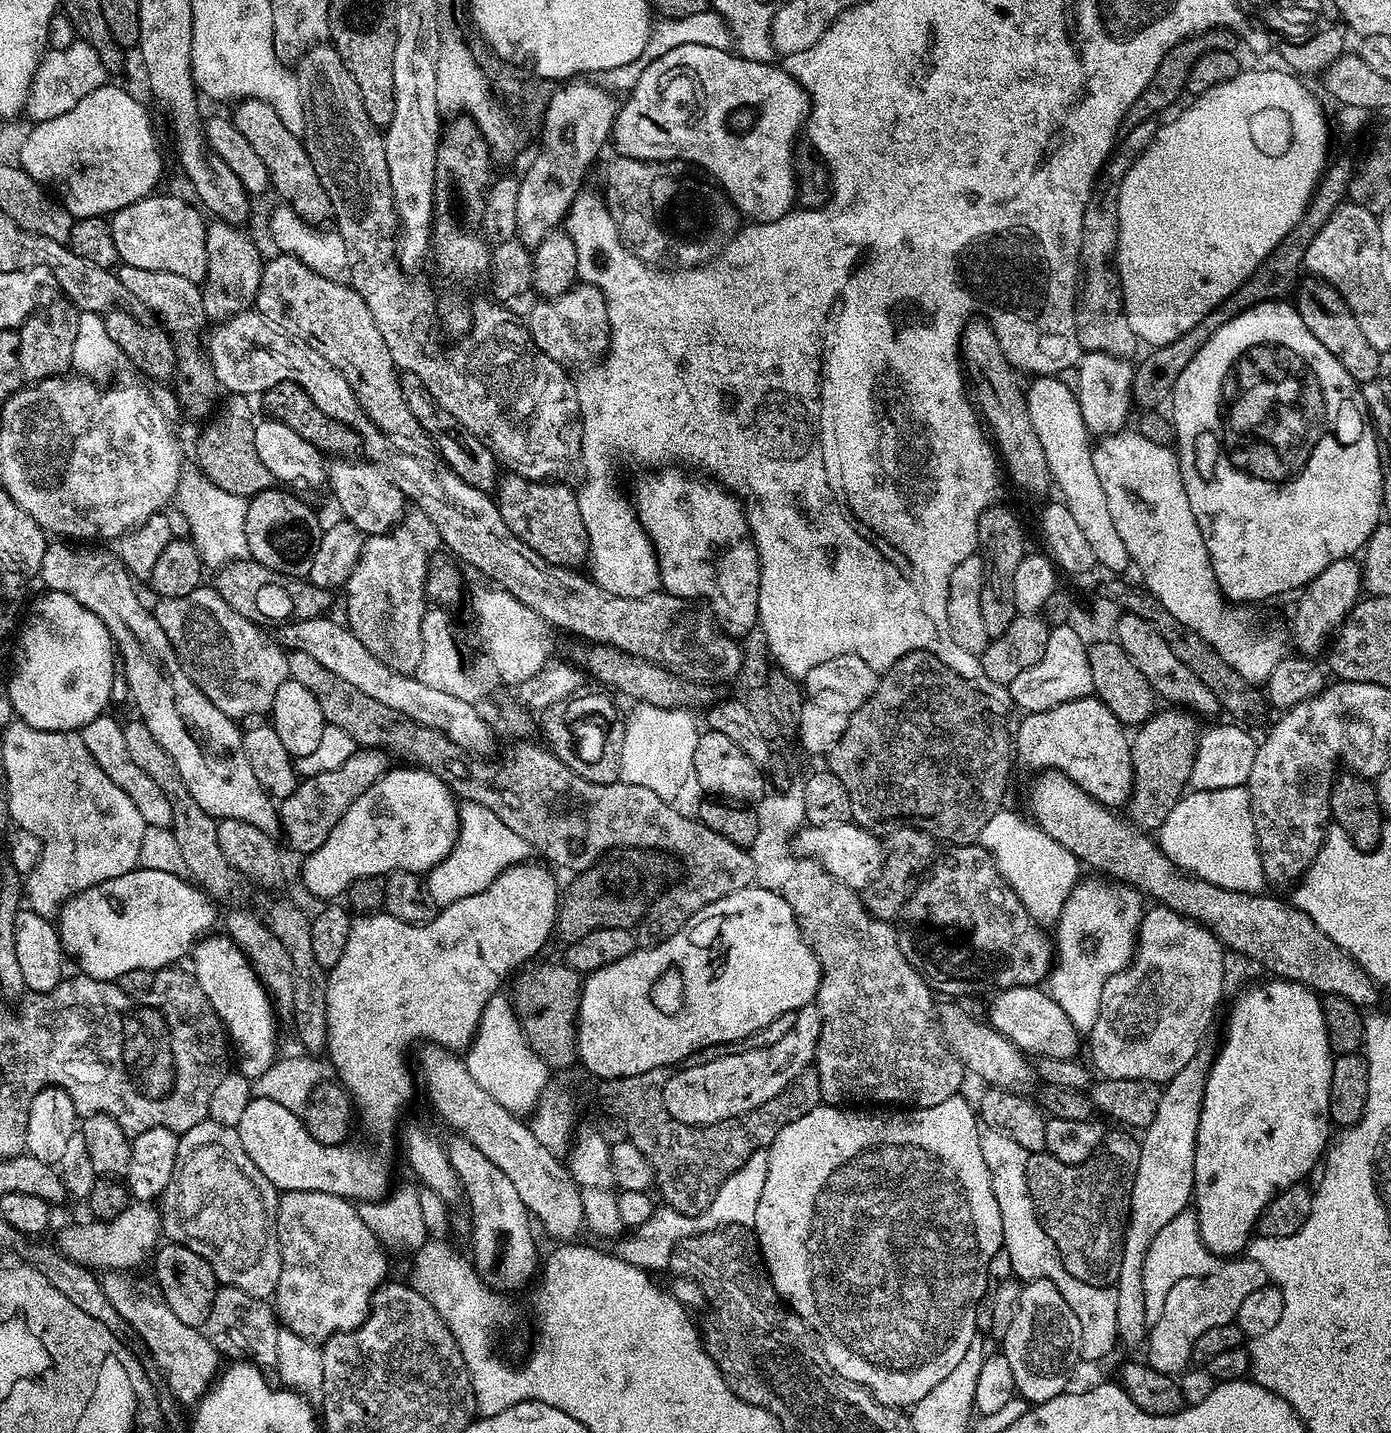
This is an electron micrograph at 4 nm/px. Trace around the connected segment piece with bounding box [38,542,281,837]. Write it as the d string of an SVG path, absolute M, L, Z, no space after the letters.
M72 542L49 543L46 554L38 558L38 575L49 592L65 592L70 594L86 610L98 614L112 635L112 643L118 653L122 665L122 680L128 683L128 692L136 703L139 719L154 734L158 746L174 758L174 766L178 766L178 774L182 774L182 782L186 782L186 790L194 797L194 802L206 810L217 821L237 820L250 822L250 826L258 826L267 836L275 837L281 831L280 813L274 800L258 782L250 760L243 749L242 728L237 721L232 720L186 674L186 670L178 662L176 651L170 646L170 638L166 638L166 630L158 626L155 611L140 601L136 593L137 585L134 577L128 572L128 567L120 561L115 551L107 552L104 546L77 546Z

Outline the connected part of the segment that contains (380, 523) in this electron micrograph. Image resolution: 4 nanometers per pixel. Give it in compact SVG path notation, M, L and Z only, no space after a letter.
M335 459L328 468L328 484L334 490L334 496L350 524L358 529L361 535L378 536L390 532L404 518L408 502L400 487L393 483L383 468L371 462Z

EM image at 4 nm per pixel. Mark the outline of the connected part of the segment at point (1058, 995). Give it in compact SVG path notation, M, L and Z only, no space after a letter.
M1096 878L1100 880L1081 879L1074 886L1070 898L1060 911L1060 918L1054 925L1054 967L1046 977L1046 991L1058 1006L1070 1018L1070 1022L1077 1030L1091 1029L1098 1018L1098 1010L1102 1002L1102 986L1114 974L1124 971L1132 960L1132 953L1136 951L1140 919L1146 911L1145 901L1141 893L1128 885L1119 883L1111 878Z

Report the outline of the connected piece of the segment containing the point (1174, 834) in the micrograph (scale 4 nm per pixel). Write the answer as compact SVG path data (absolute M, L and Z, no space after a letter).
M1247 787L1189 791L1158 830L1158 848L1185 872L1219 888L1260 894L1266 881L1256 842Z

